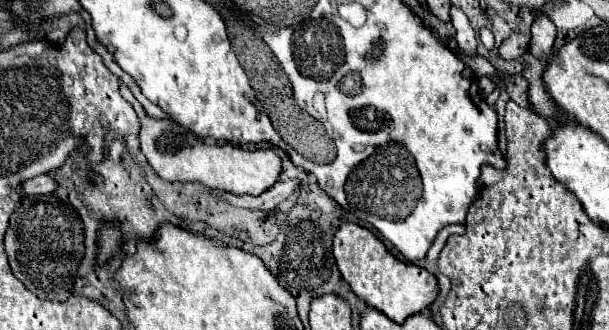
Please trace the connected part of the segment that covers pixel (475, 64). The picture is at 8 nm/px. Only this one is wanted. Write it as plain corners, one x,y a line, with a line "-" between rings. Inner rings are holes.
475,56
473,60
467,60
467,66
471,66
471,70
473,70
475,76
483,76
483,74
491,76
491,74
495,74
493,64
489,60
485,60
483,56

